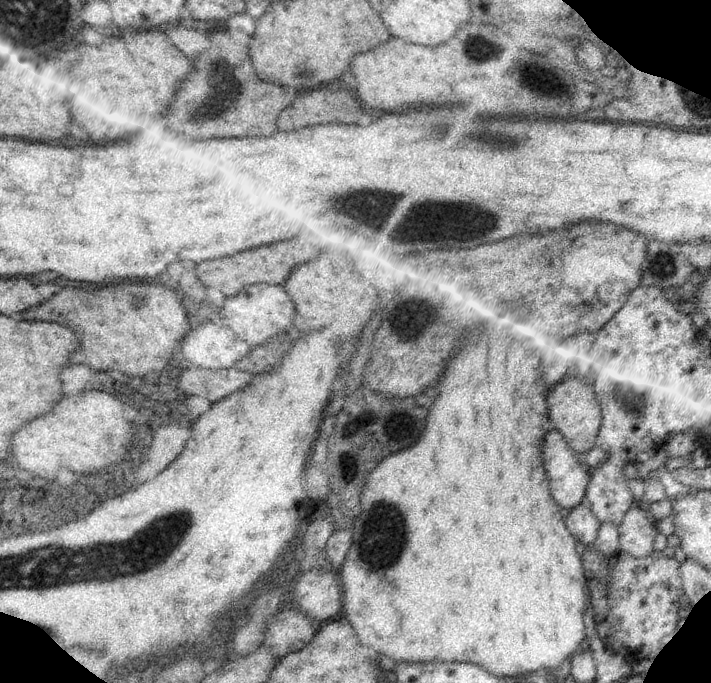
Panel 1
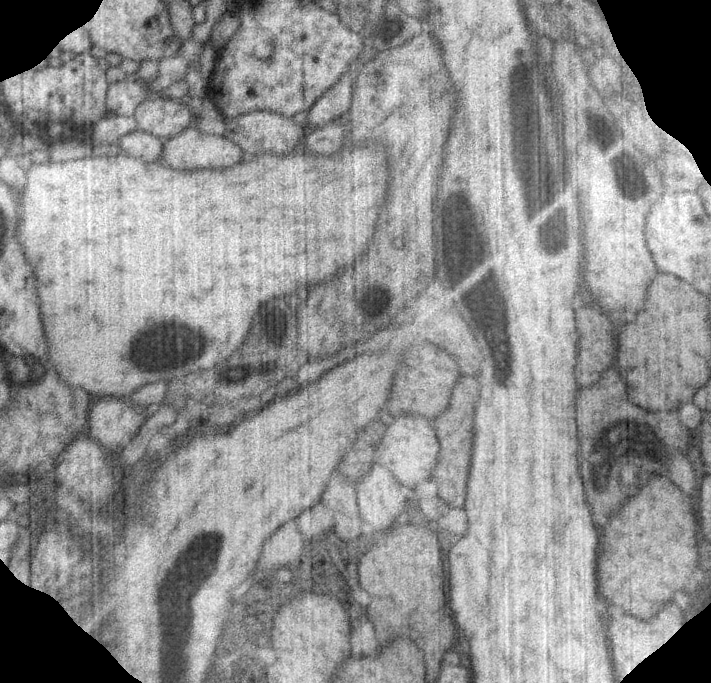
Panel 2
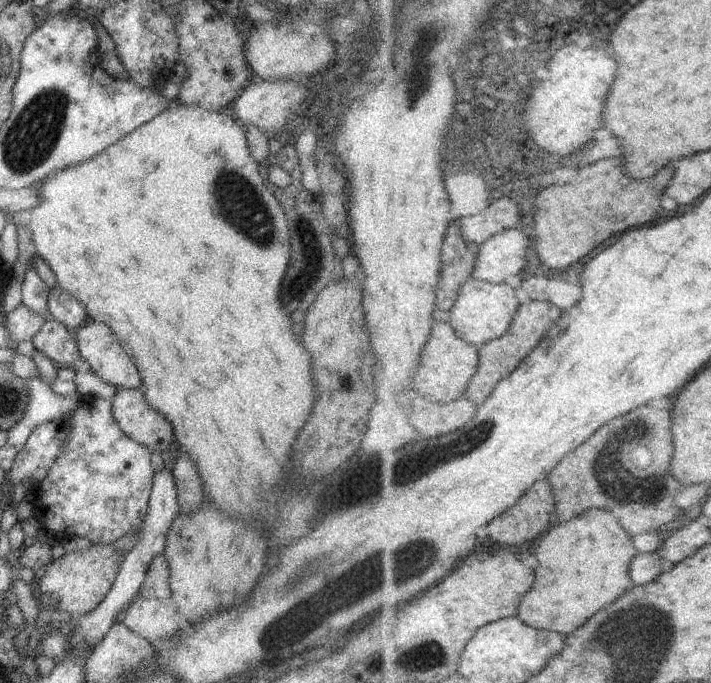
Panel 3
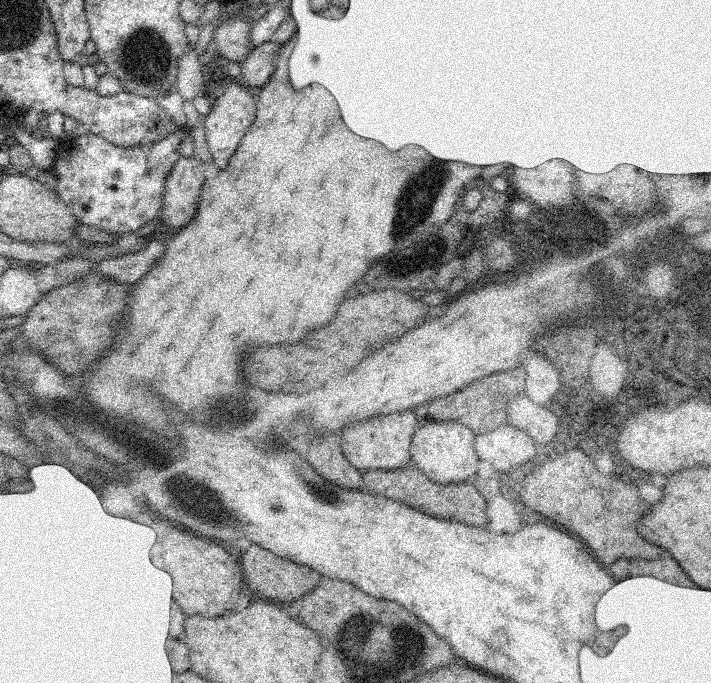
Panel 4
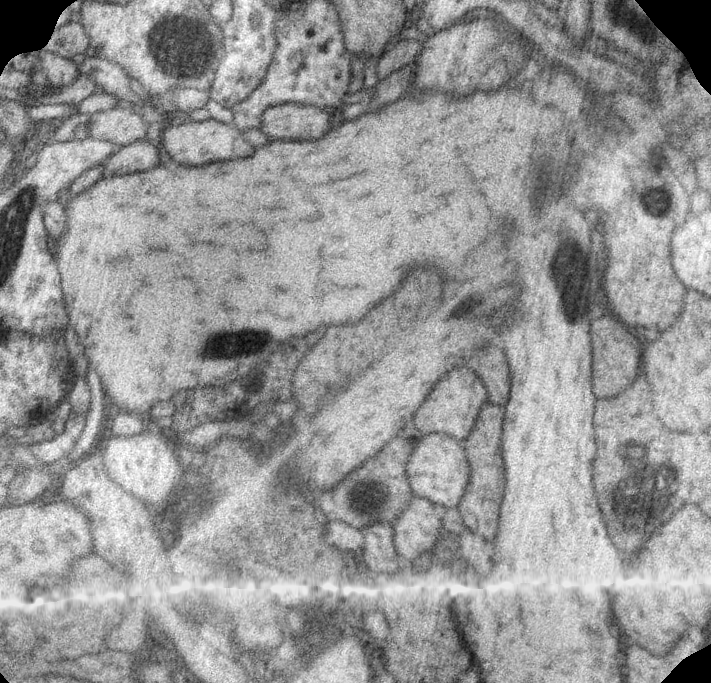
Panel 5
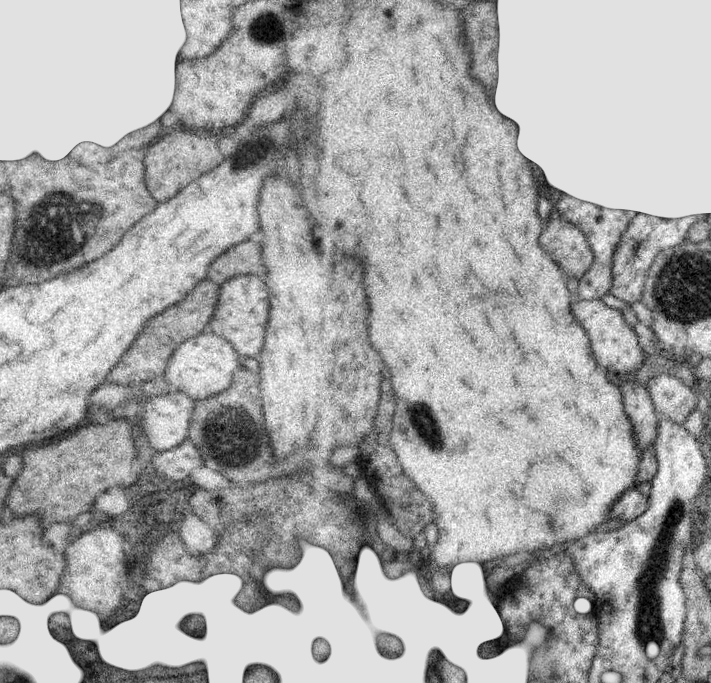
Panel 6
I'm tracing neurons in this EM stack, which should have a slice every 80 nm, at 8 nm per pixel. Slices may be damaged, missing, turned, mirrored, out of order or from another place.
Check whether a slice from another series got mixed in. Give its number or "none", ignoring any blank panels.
none

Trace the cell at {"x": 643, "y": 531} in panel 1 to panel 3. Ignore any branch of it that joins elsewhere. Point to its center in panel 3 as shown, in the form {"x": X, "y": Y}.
{"x": 22, "y": 324}

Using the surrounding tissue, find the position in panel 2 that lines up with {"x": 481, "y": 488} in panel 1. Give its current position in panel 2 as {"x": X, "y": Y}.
{"x": 196, "y": 241}

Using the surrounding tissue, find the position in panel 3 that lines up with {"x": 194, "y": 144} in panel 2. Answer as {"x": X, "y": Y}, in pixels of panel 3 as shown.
{"x": 101, "y": 354}

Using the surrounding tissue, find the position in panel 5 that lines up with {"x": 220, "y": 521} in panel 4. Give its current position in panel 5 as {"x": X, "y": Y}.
{"x": 579, "y": 280}

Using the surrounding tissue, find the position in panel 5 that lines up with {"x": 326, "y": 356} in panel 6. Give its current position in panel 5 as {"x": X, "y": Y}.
{"x": 370, "y": 372}

